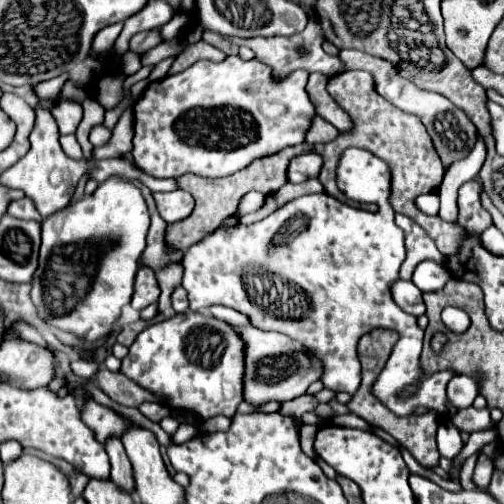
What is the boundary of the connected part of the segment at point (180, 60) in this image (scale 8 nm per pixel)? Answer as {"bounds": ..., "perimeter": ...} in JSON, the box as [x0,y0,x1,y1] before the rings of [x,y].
{"bounds":[167,40,227,76],"perimeter":[[[201,40],[201,42],[193,44],[193,46],[189,46],[183,54],[179,54],[179,56],[173,60],[173,64],[171,64],[171,68],[169,68],[167,76],[173,76],[173,74],[183,72],[187,66],[195,64],[197,60],[221,62],[221,60],[225,60],[225,58],[227,58],[227,54],[225,54],[225,52],[221,52],[219,48],[215,48],[215,46],[211,46],[211,44],[207,44],[207,42],[203,42],[203,40]]]}

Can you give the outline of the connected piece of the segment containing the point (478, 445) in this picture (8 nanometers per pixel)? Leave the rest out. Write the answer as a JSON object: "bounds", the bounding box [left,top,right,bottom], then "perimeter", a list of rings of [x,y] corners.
{"bounds":[453,428,497,472],"perimeter":[[[495,428],[471,433],[460,454],[453,461],[453,472],[459,472],[464,461],[468,457],[474,455],[475,453],[478,453],[478,451],[480,452],[485,444],[496,440],[497,437],[497,429]]]}

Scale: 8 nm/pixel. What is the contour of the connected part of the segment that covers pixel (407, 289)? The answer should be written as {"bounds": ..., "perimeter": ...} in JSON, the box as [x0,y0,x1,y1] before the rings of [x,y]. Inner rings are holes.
{"bounds":[393,280,425,316],"perimeter":[[[399,280],[393,284],[393,300],[397,302],[399,308],[403,308],[407,314],[419,316],[425,314],[425,304],[423,304],[423,292],[413,284]]]}

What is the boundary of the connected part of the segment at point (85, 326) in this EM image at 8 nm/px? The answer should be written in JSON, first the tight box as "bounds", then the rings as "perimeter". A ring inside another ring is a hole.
{"bounds":[31,176,149,340],"perimeter":[[[113,176],[105,180],[89,198],[69,204],[67,208],[51,214],[41,222],[43,242],[39,254],[39,268],[33,276],[31,298],[39,310],[39,316],[61,328],[79,334],[85,340],[99,340],[113,330],[125,304],[131,302],[135,274],[139,270],[139,258],[147,246],[149,212],[141,192],[125,178]]]}

